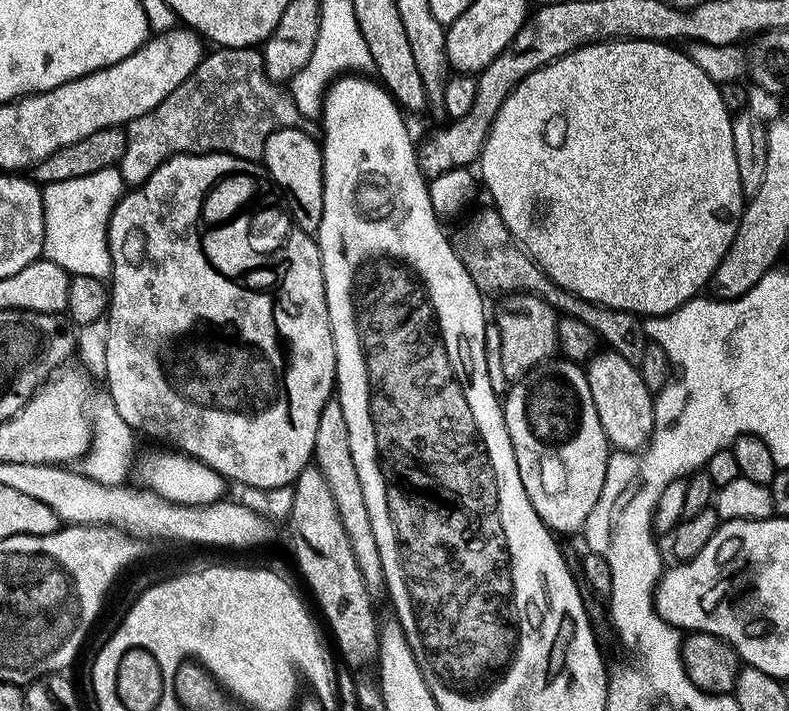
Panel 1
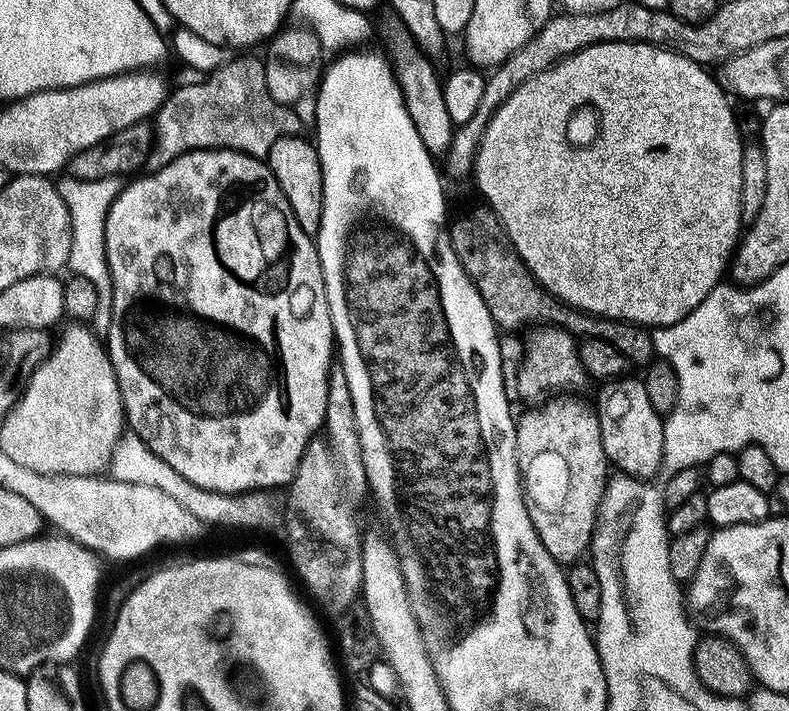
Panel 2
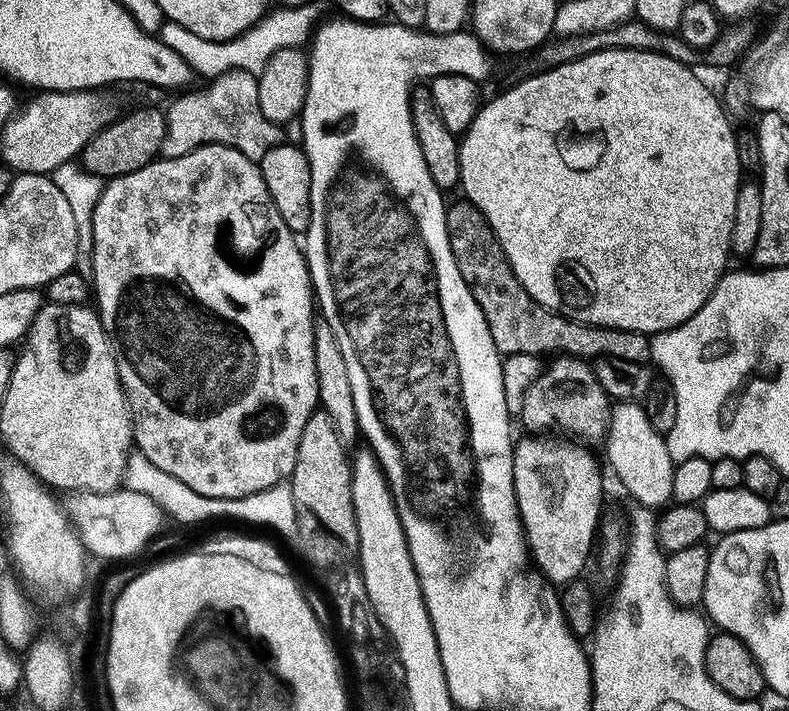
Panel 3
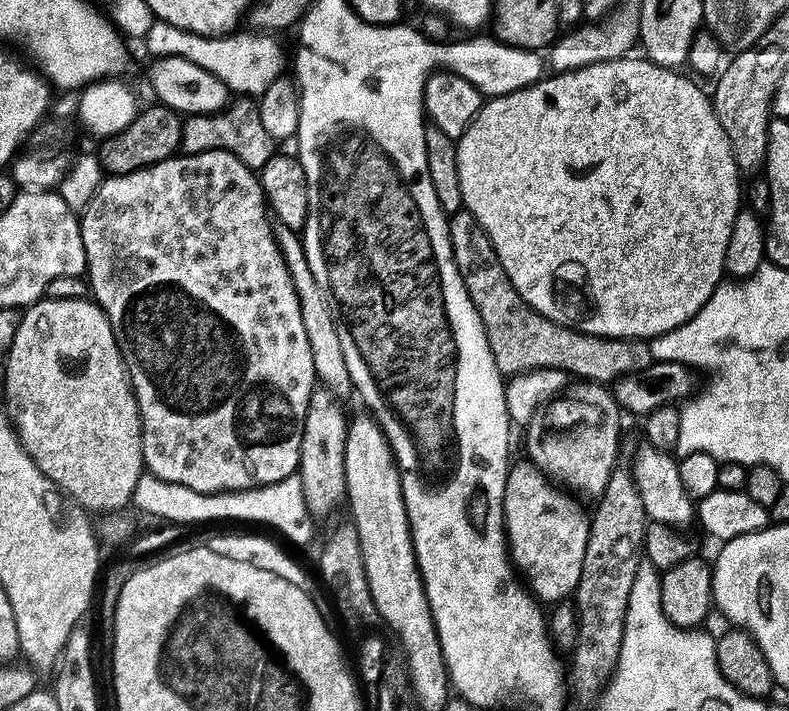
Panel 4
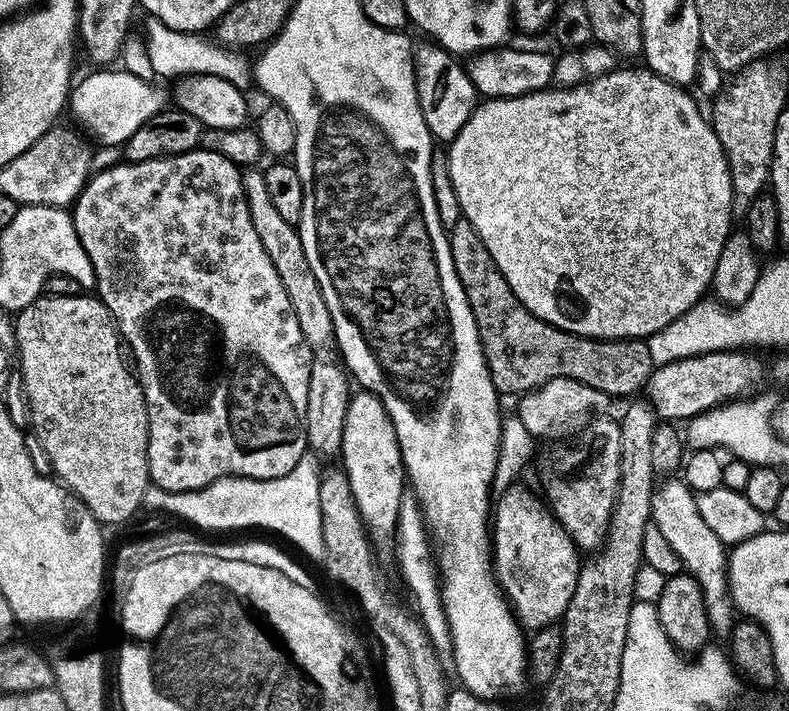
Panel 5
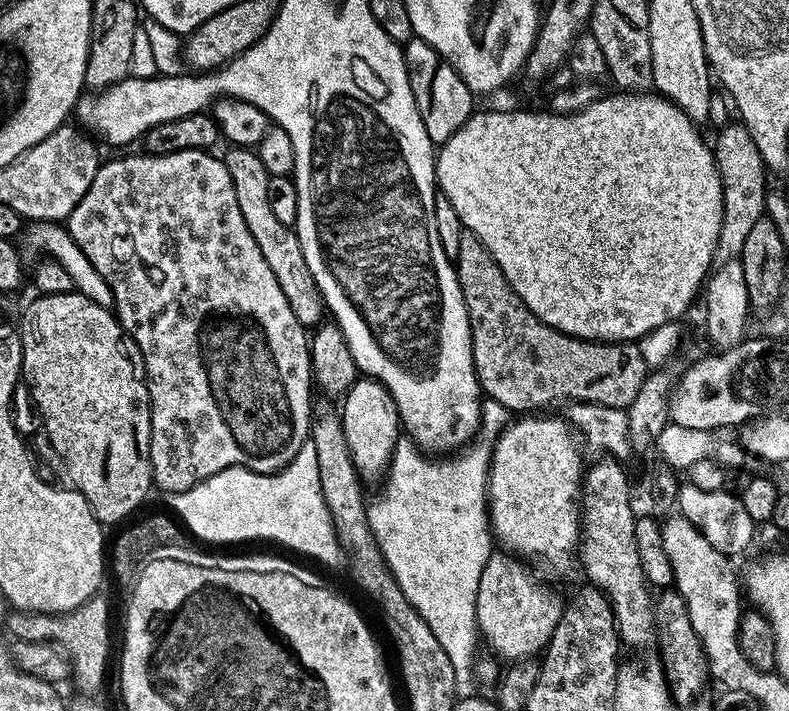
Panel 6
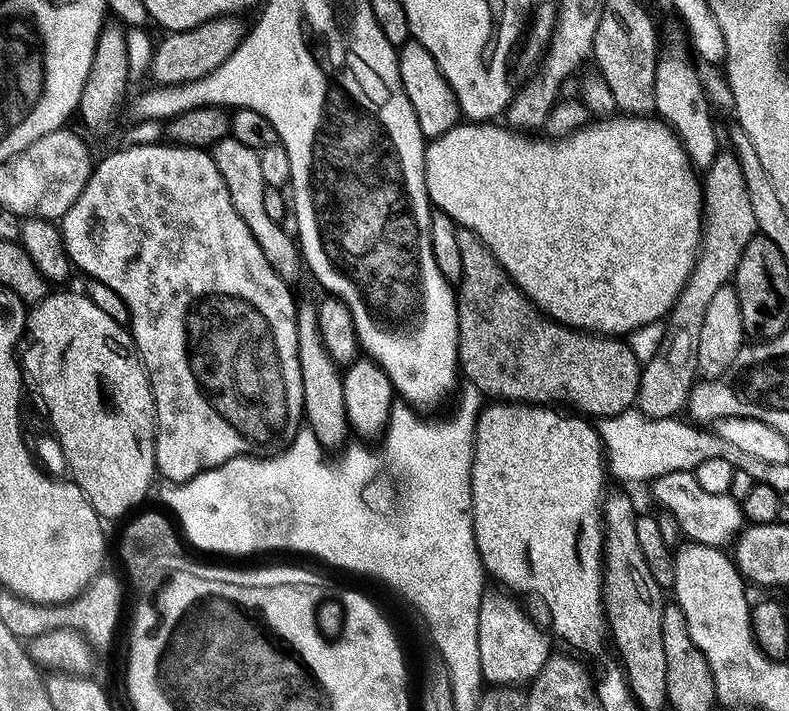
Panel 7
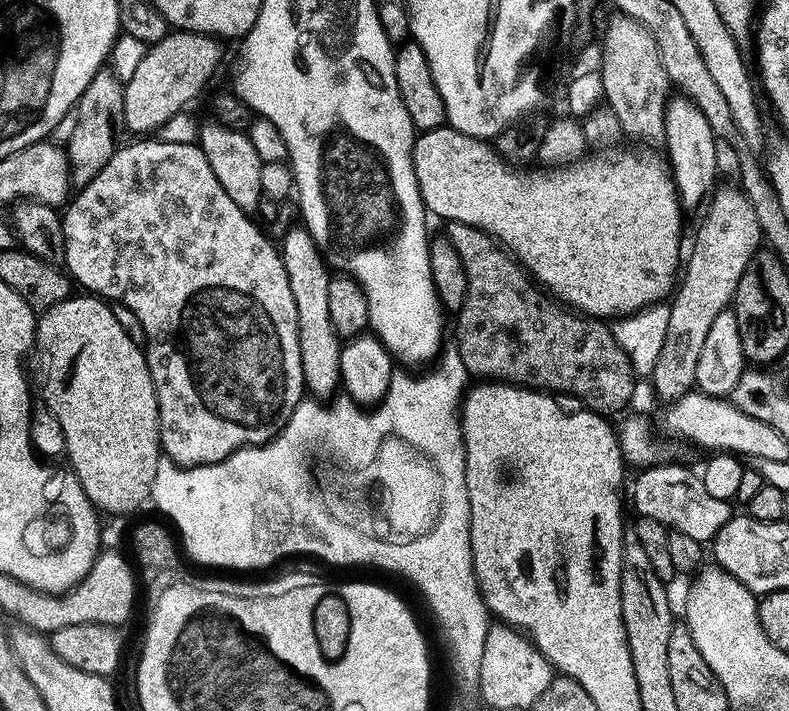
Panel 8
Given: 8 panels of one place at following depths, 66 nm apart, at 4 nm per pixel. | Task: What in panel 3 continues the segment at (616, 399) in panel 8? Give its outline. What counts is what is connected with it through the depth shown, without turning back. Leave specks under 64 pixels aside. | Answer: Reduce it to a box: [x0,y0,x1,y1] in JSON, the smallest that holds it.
[446,198,651,364]

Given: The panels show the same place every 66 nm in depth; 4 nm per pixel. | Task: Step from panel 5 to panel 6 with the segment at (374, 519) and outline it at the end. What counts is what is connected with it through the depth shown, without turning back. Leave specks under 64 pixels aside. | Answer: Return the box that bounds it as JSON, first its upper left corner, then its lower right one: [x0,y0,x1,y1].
[339,378,402,477]

